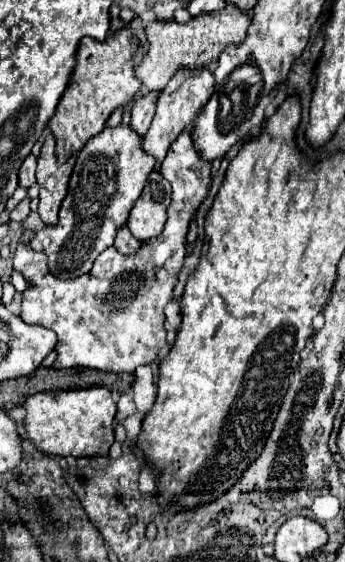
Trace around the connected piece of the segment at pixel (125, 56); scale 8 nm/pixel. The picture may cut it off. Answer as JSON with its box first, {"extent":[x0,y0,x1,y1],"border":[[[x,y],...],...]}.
{"extent":[48,16,148,162],"border":[[[134,16],[134,20],[124,28],[108,34],[102,42],[88,36],[80,40],[70,82],[56,106],[54,116],[48,120],[48,128],[56,136],[58,162],[66,162],[84,146],[84,142],[102,132],[112,110],[124,106],[142,90],[142,82],[134,74],[134,66],[144,58],[144,52],[148,52],[148,36],[138,16]]]}

